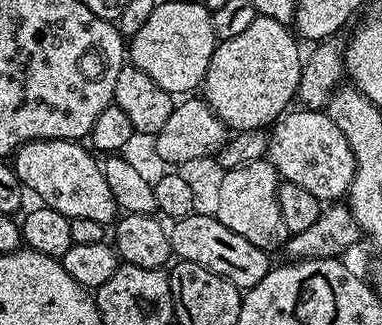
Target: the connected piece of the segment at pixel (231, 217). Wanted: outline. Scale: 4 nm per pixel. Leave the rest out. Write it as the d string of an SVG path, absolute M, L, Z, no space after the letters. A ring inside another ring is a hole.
M266 159L246 163L242 167L225 169L219 174L220 186L216 189L216 209L214 215L230 231L242 235L254 247L265 251L283 250L289 239L288 228L282 219L282 207L278 205L278 191L282 180L276 168Z

